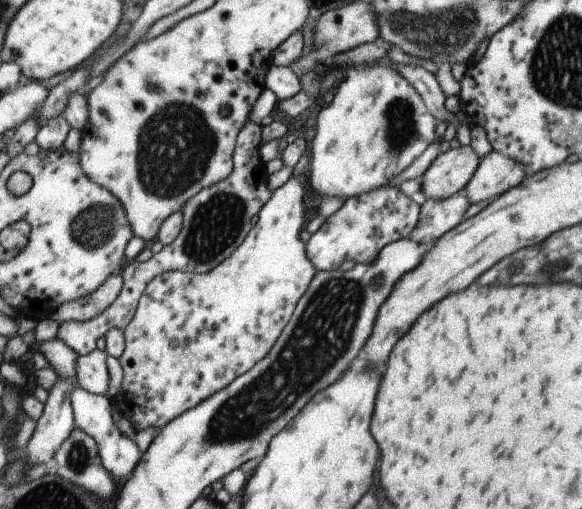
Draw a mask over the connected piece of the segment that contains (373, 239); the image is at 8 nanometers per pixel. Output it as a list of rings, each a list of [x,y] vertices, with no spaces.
[[[386,186],[348,198],[307,242],[310,261],[319,270],[329,272],[339,270],[348,260],[356,264],[371,264],[387,245],[408,238],[417,228],[420,216],[421,205],[397,187]]]

